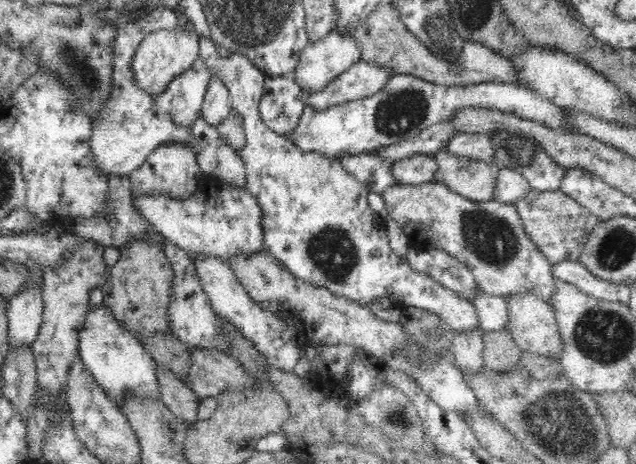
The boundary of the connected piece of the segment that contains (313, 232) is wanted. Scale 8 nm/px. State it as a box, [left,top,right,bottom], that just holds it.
[199,36,479,334]

